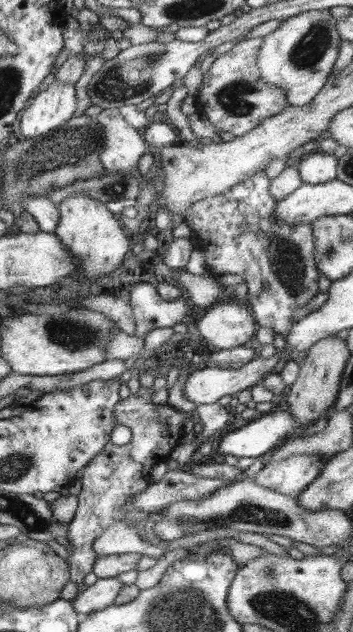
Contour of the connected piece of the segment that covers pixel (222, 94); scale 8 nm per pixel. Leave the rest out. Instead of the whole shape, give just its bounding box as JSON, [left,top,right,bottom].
[195,39,290,138]

